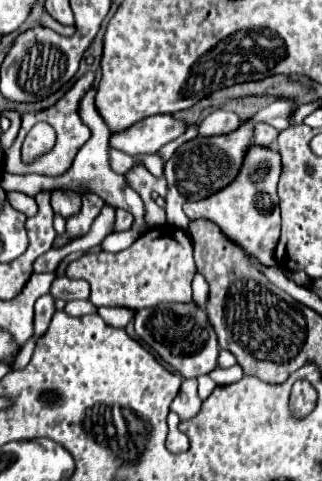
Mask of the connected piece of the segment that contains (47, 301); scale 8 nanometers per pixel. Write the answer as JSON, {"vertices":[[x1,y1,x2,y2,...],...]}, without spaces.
{"vertices":[[51,294,41,296,35,303,35,336,37,338,49,328,53,314,55,314,55,300,53,300,53,296]]}

